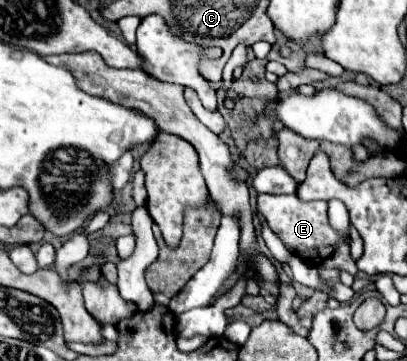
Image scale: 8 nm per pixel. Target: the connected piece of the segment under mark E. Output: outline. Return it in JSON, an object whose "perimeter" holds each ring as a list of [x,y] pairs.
{"perimeter":[[[259,195],[257,209],[265,217],[271,231],[283,241],[287,251],[307,265],[319,265],[329,259],[339,243],[351,243],[349,235],[335,231],[327,217],[327,203],[325,201],[301,201],[297,195]]]}

